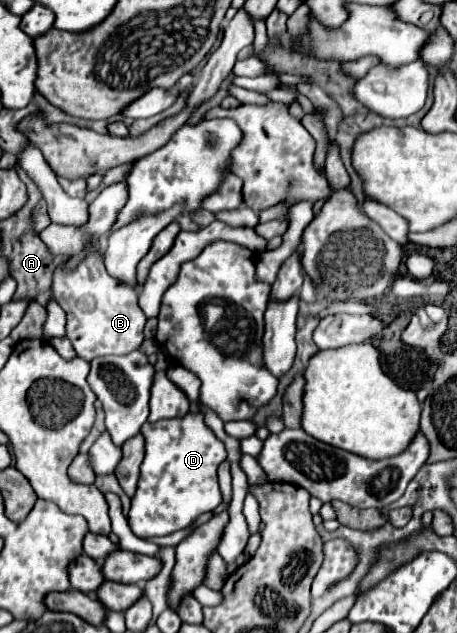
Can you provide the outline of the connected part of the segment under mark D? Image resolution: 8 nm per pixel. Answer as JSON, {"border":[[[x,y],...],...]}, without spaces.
{"border":[[[191,413],[185,419],[145,423],[141,435],[145,437],[145,457],[129,511],[129,525],[137,537],[151,539],[185,529],[201,513],[213,511],[221,503],[217,467],[227,459],[227,451],[205,425],[201,413]]]}

